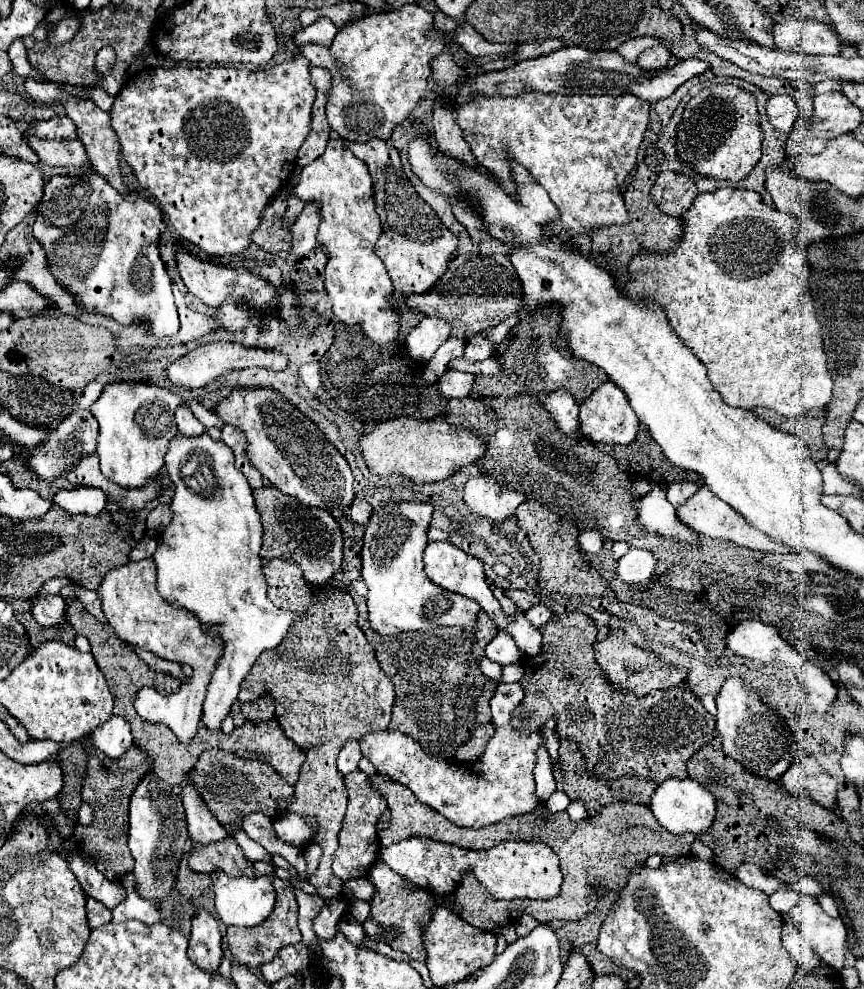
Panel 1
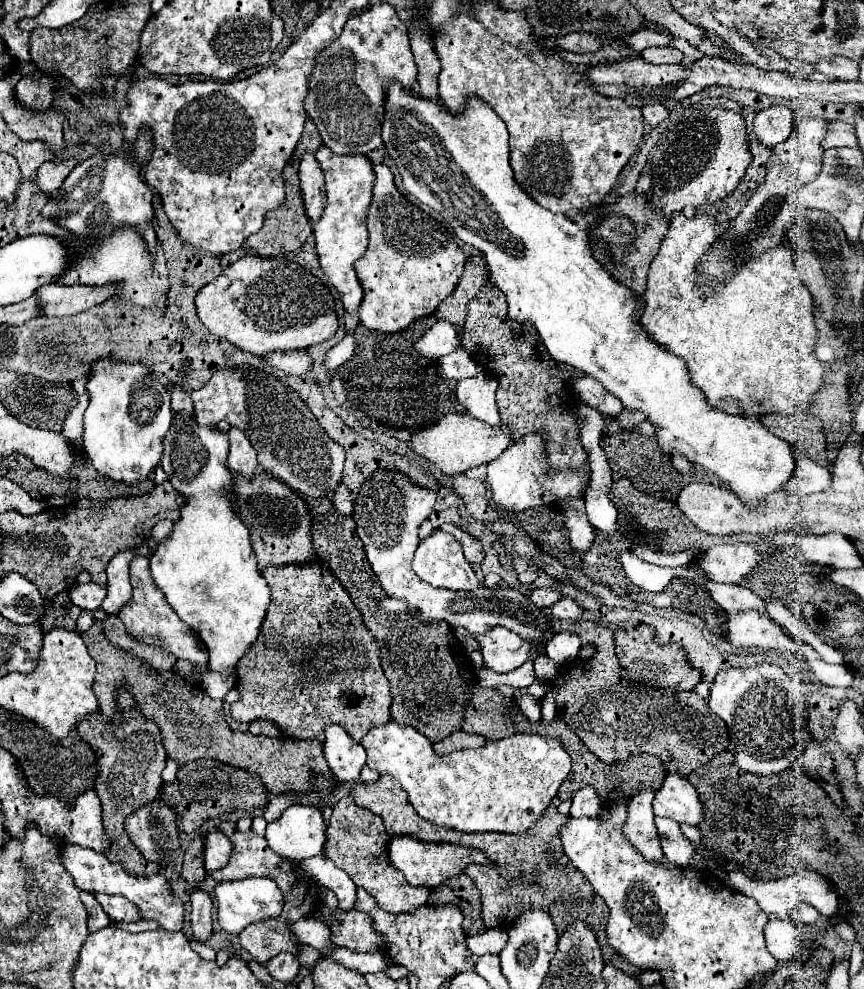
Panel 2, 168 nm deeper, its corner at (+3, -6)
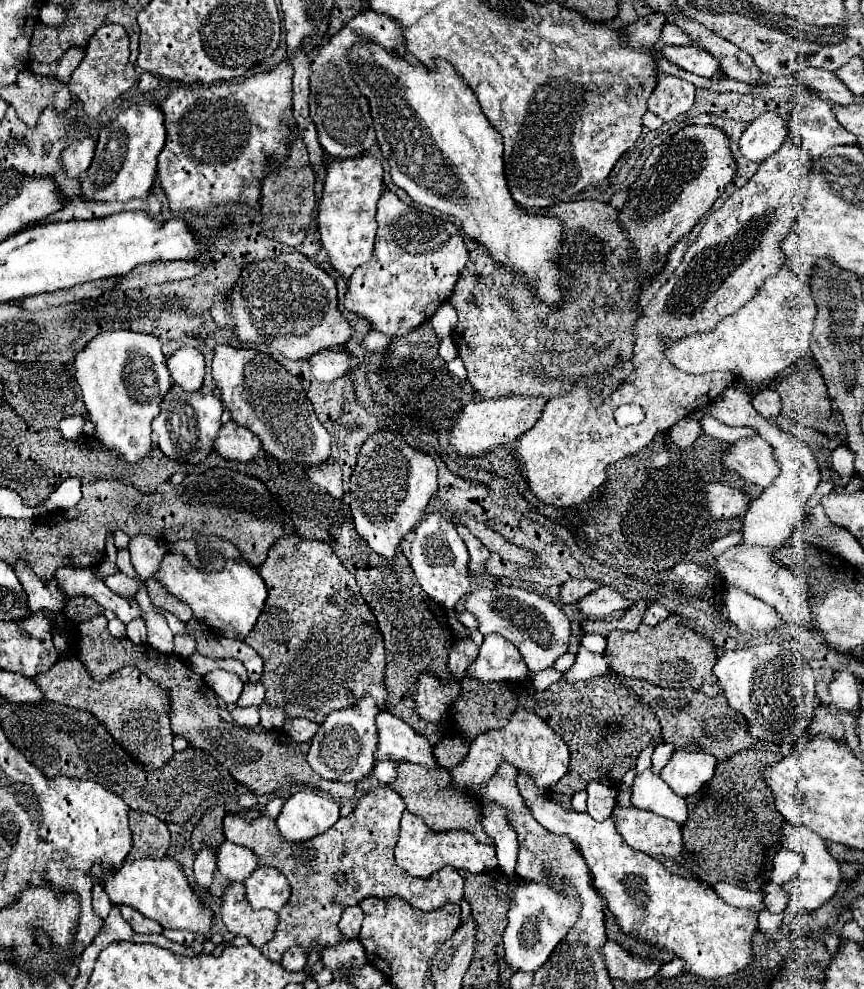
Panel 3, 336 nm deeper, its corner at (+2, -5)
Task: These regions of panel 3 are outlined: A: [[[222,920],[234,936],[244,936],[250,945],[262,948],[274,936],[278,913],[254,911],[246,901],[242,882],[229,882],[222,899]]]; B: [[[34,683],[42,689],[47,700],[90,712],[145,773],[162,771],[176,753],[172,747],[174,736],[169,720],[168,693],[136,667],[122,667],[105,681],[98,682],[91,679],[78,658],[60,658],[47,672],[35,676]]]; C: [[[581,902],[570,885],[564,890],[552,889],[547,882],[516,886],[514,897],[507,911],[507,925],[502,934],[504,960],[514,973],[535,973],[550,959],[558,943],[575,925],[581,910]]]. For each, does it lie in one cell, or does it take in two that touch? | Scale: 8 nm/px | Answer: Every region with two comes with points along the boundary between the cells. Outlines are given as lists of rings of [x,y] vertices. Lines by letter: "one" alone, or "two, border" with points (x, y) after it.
A: one
B: one
C: one

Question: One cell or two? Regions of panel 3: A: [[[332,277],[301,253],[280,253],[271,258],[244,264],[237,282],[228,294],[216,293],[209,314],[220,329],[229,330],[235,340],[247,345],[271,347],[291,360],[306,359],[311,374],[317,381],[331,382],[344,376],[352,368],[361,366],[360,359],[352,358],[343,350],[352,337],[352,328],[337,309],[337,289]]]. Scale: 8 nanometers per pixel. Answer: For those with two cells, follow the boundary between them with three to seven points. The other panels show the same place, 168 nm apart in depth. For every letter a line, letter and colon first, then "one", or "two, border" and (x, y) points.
A: two, border (342, 349), (335, 347), (327, 348), (311, 354), (307, 359)

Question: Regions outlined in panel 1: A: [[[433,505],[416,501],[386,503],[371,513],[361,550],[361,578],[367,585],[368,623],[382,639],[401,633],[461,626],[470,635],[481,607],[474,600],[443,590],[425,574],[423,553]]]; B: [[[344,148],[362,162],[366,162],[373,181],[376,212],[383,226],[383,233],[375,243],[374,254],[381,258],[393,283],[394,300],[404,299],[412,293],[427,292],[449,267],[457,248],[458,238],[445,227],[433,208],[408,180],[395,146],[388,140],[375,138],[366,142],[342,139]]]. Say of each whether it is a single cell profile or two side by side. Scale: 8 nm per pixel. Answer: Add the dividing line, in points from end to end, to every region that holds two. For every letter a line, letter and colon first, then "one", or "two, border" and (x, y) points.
A: one
B: one

